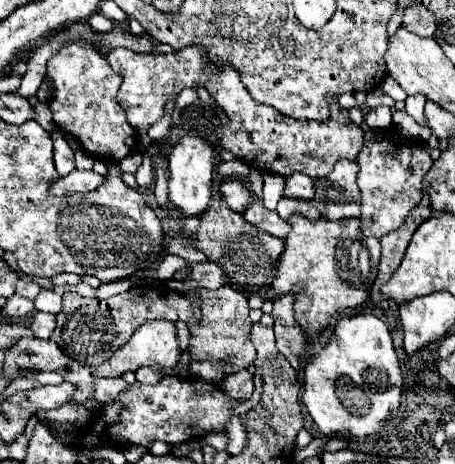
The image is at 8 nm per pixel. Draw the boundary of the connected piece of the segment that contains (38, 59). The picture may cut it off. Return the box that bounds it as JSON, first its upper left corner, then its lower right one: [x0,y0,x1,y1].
[18,40,64,98]

